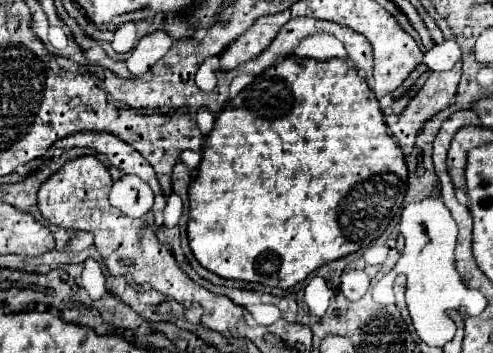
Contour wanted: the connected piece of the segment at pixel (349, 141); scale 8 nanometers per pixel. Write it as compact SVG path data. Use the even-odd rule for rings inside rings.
M288 56L282 62L276 62L268 70L256 76L256 80L246 86L216 118L214 130L206 136L206 148L202 154L200 170L196 172L188 196L190 196L190 220L188 220L188 240L196 260L208 268L210 272L244 282L260 282L270 288L288 290L298 282L304 282L316 268L326 262L344 258L360 248L366 248L370 242L382 236L392 218L400 212L406 190L408 190L408 168L404 162L404 154L392 136L388 134L388 126L384 122L384 114L378 106L374 92L368 88L366 80L358 74L354 66L348 66L346 60L312 60L312 58L294 58Z

